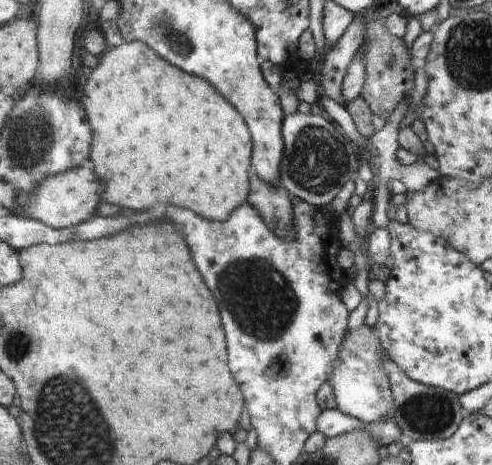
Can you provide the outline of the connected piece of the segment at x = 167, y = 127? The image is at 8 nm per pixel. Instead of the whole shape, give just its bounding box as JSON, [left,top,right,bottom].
[80,40,254,222]

